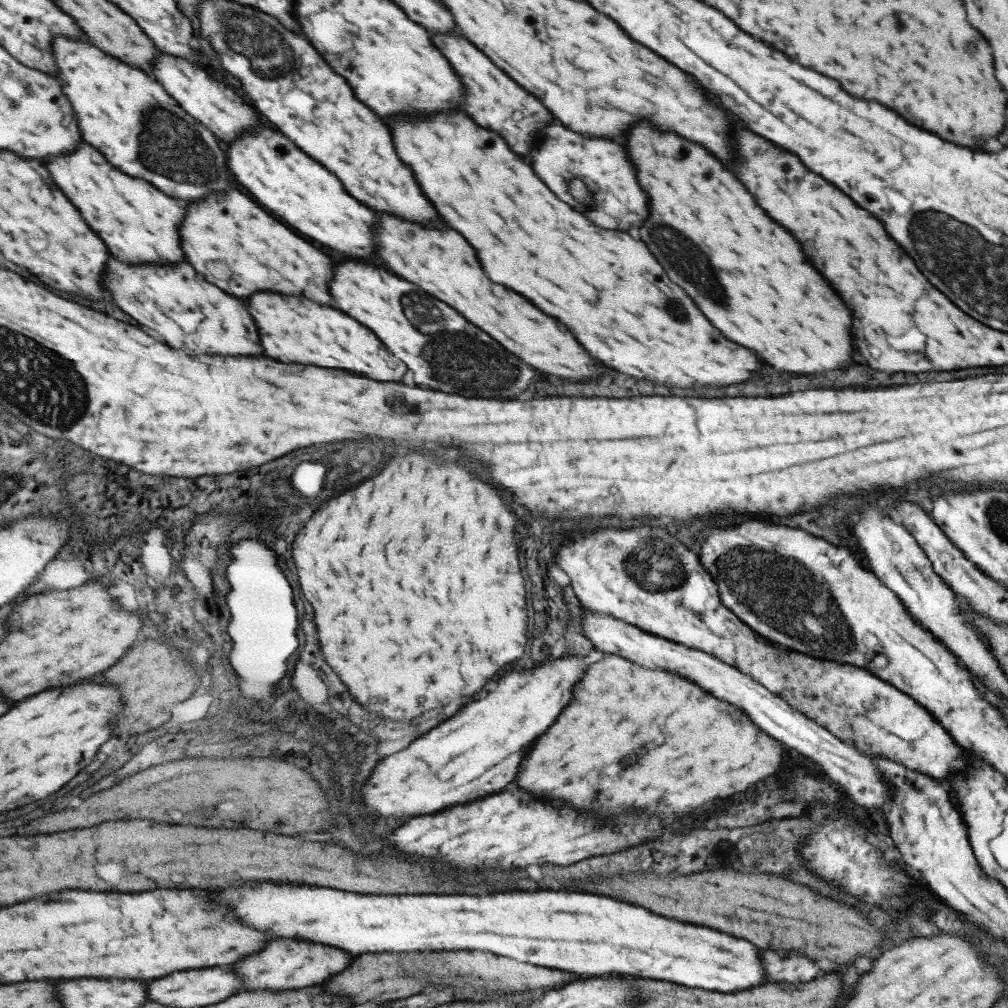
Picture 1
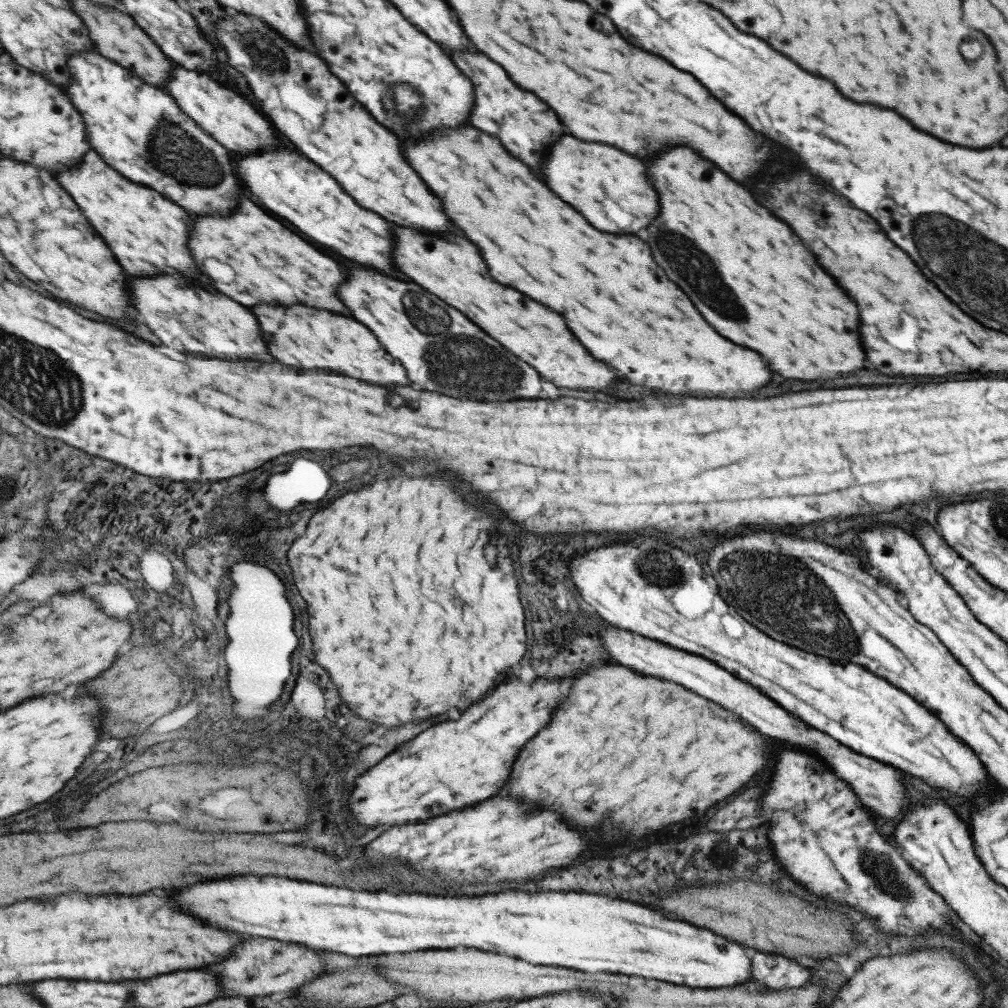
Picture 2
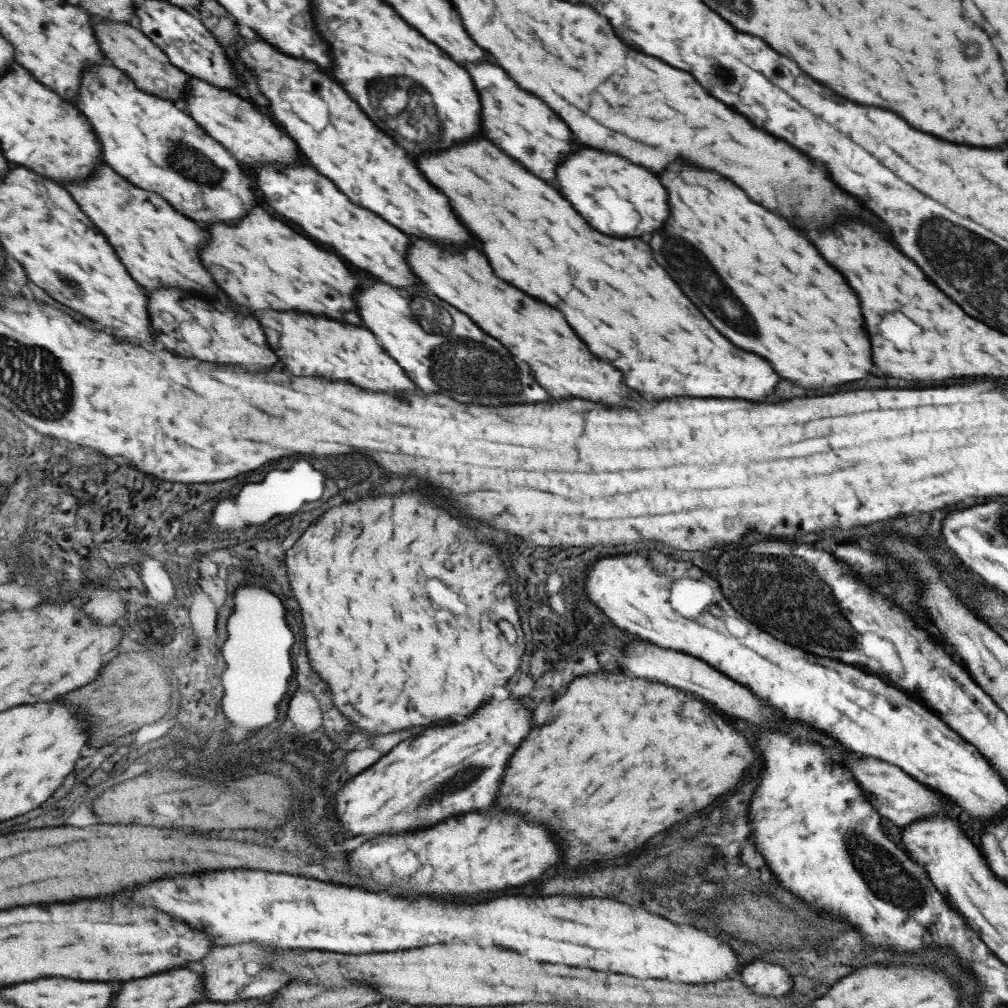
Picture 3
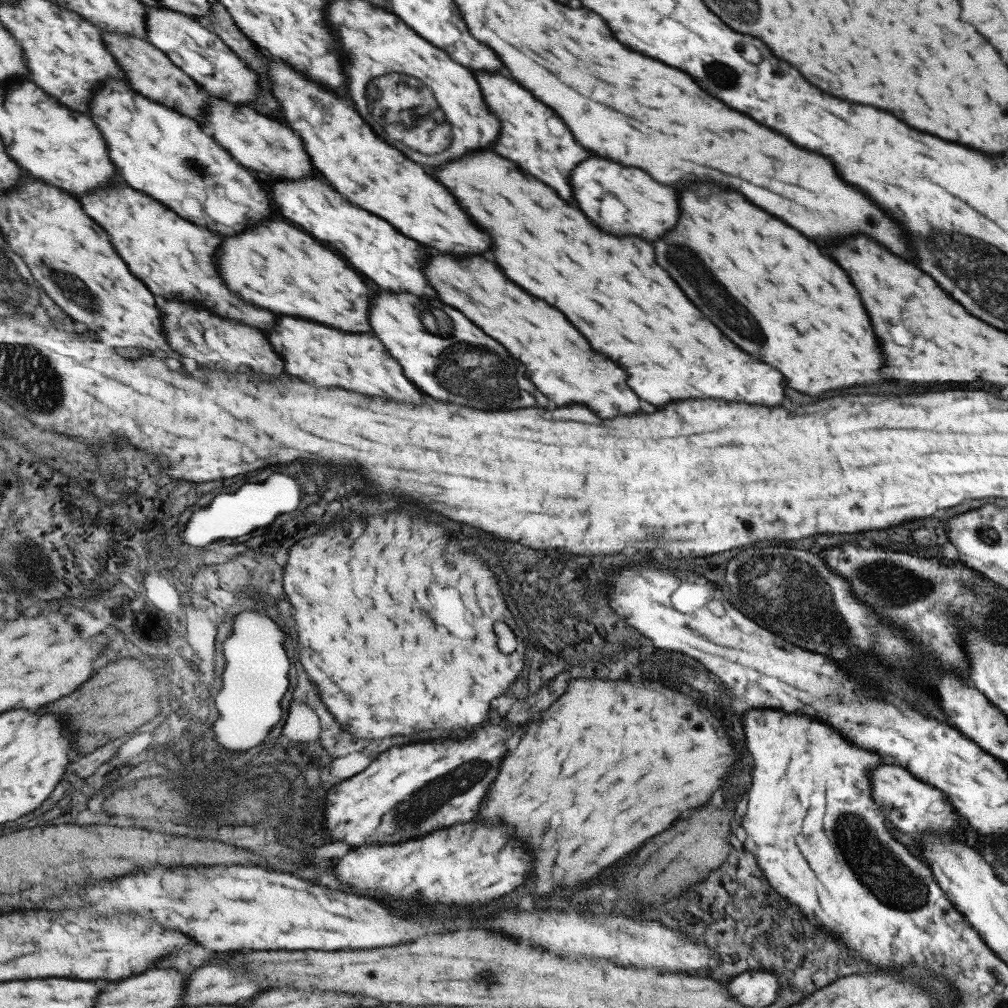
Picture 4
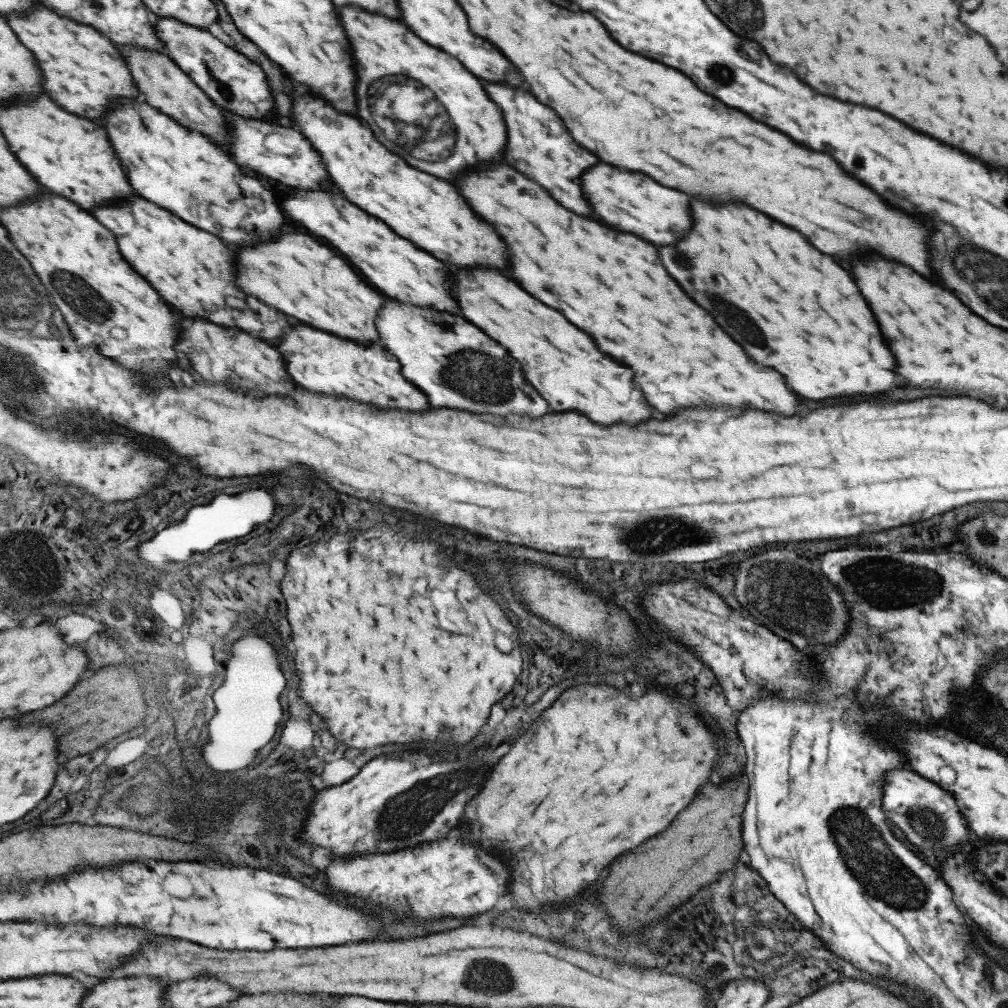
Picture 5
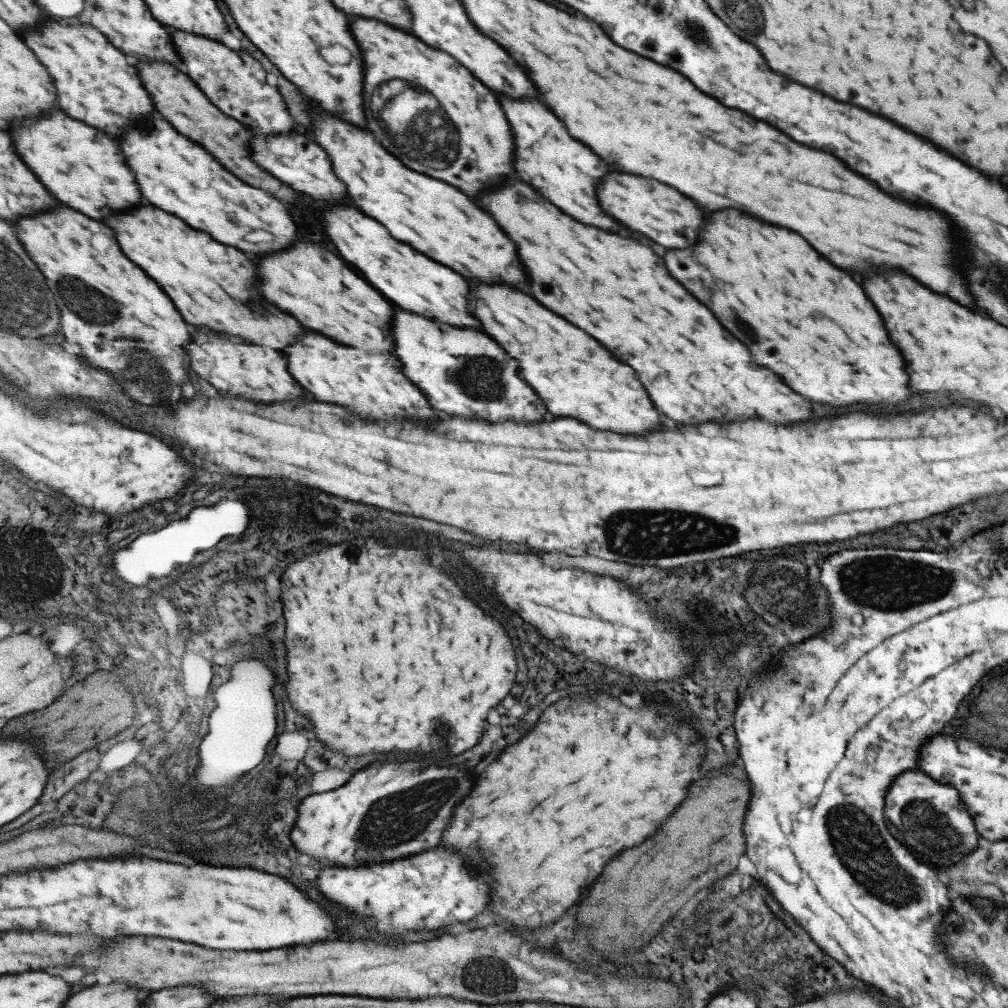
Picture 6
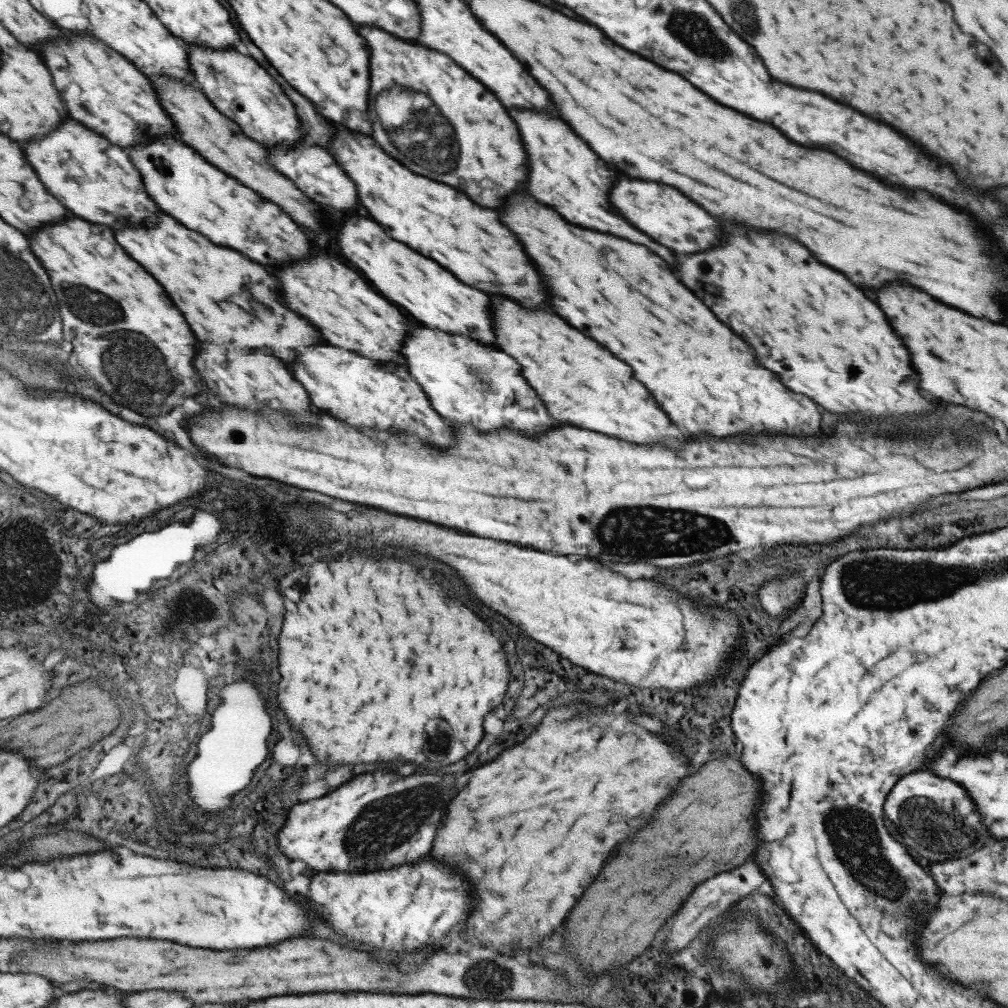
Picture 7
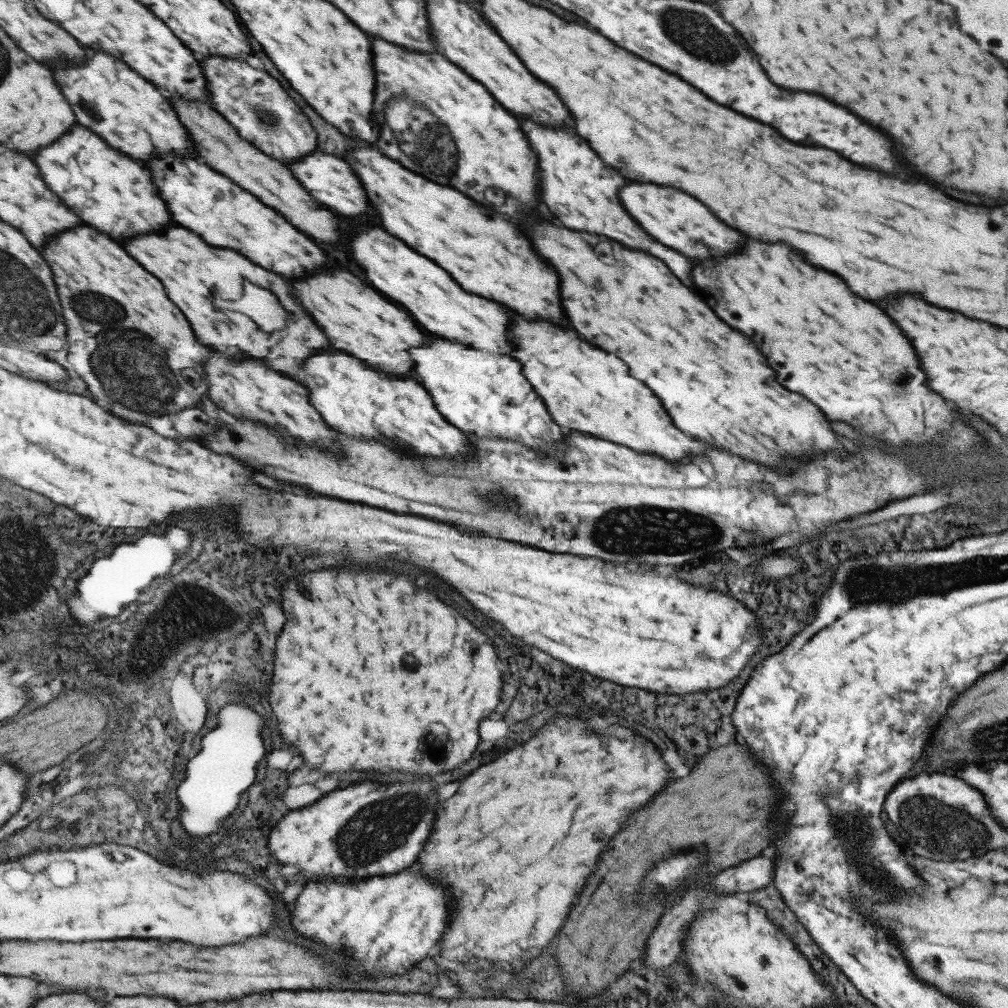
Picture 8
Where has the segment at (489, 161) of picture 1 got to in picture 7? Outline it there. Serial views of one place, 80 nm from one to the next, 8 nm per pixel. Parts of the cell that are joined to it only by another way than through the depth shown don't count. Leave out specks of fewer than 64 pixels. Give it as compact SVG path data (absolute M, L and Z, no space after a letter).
M525 190L509 196L503 206L501 222L517 236L525 254L547 280L551 310L569 326L587 334L613 356L627 362L635 380L643 382L673 424L685 428L689 434L709 434L715 438L755 432L787 436L821 434L817 406L803 394L787 390L773 372L761 368L753 350L723 326L683 284L679 284L667 264L645 246L571 226L561 220L557 212L535 202Z

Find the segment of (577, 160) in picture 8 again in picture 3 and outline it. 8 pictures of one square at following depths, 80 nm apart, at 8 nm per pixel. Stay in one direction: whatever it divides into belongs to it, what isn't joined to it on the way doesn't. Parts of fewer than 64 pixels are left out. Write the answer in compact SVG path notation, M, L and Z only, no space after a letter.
M467 64L465 70L469 72L479 92L481 122L485 136L491 138L491 142L495 142L499 150L503 150L509 158L515 158L531 174L539 176L549 186L557 188L557 164L563 162L567 154L577 150L567 126L547 106L541 106L539 98L515 86L515 82L511 82L501 68L493 64Z

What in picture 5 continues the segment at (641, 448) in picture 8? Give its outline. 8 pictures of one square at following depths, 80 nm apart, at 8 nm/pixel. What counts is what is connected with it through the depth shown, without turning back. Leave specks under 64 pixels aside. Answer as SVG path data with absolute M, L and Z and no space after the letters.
M455 270L453 296L465 320L499 342L521 364L525 380L555 412L577 410L591 422L607 426L615 422L635 424L651 418L643 394L633 384L631 370L601 354L591 338L571 326L559 312L531 298L497 270Z

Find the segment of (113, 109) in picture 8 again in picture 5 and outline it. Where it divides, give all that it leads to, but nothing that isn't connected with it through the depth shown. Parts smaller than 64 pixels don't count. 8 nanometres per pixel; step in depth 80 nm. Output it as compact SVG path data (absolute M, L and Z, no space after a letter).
M36 1L36 4L30 12L8 14L5 18L22 43L39 60L45 88L49 90L51 98L59 102L59 106L83 118L105 122L113 100L142 100L143 94L136 85L125 56L106 34L99 31L98 27L87 26L86 23L57 14L45 3Z

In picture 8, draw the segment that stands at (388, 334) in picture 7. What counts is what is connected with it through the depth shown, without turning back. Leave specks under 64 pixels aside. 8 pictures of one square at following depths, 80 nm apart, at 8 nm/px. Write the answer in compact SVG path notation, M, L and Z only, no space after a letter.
M329 270L327 274L315 274L295 282L295 290L299 290L303 306L315 314L315 322L319 322L323 334L331 338L333 348L345 354L355 354L355 358L363 358L363 362L373 370L395 376L415 376L407 350L421 346L423 334L405 312L391 306L375 294L375 290L359 282L359 278L343 270Z

